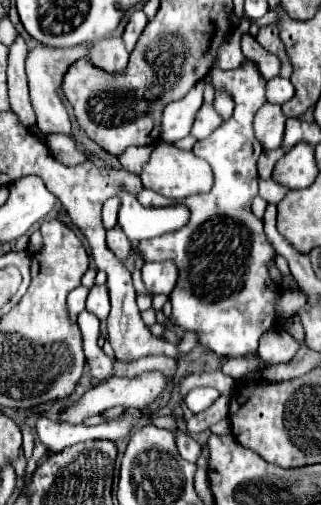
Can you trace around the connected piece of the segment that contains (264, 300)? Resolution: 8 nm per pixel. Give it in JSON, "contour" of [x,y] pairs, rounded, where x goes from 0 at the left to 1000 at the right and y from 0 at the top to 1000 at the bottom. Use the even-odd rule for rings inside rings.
{"contour":[[[791,127],[735,139],[657,141],[645,160],[673,180],[695,172],[735,206],[723,234],[642,277],[611,281],[598,297],[654,325],[667,368],[648,384],[573,392],[592,416],[592,436],[573,451],[498,471],[442,475],[436,495],[455,515],[536,515],[555,527],[561,562],[530,582],[542,638],[573,653],[611,653],[623,681],[679,705],[729,709],[804,693],[804,669],[866,638],[866,566],[835,543],[854,491],[822,463],[822,444],[779,416],[785,392],[804,384],[798,321],[816,305],[785,238],[804,210],[829,202],[829,162]]]}

